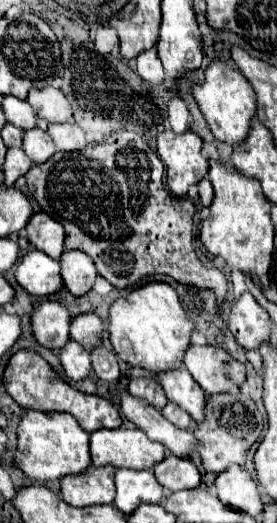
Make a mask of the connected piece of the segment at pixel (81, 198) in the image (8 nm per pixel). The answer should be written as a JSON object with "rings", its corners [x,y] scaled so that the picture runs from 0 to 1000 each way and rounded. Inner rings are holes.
{"rings":[[[437,249],[357,275],[321,275],[292,291],[206,291],[162,314],[119,317],[97,329],[97,356],[155,405],[227,428],[235,470],[321,486],[350,520],[422,554],[458,554],[560,524],[603,524],[668,547],[755,551],[805,574],[819,558],[812,524],[783,512],[740,512],[697,474],[704,394],[690,382],[646,382],[596,363],[588,329],[588,310],[523,268],[487,252]]]}

